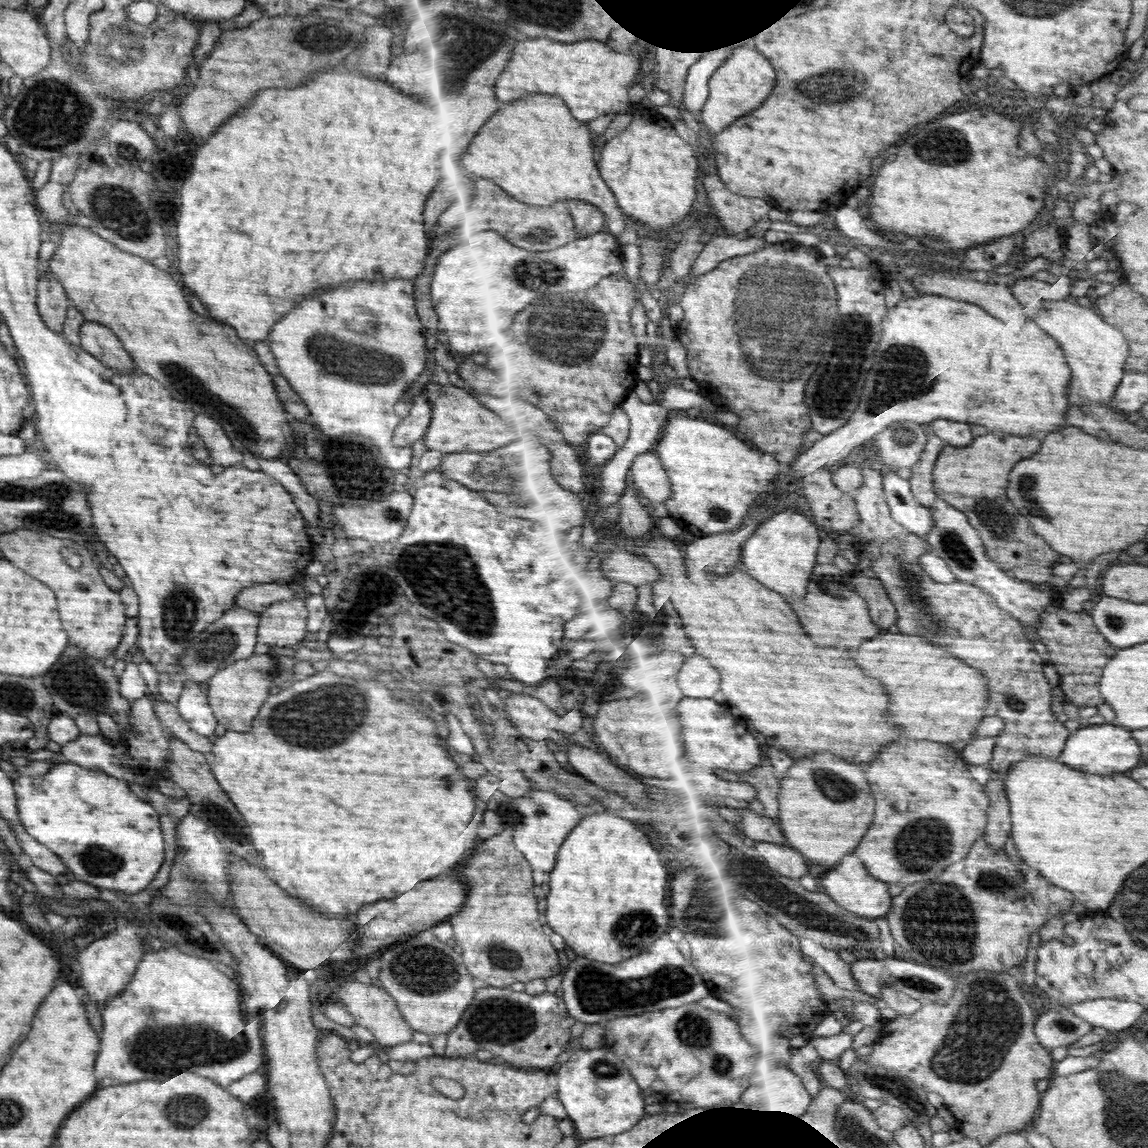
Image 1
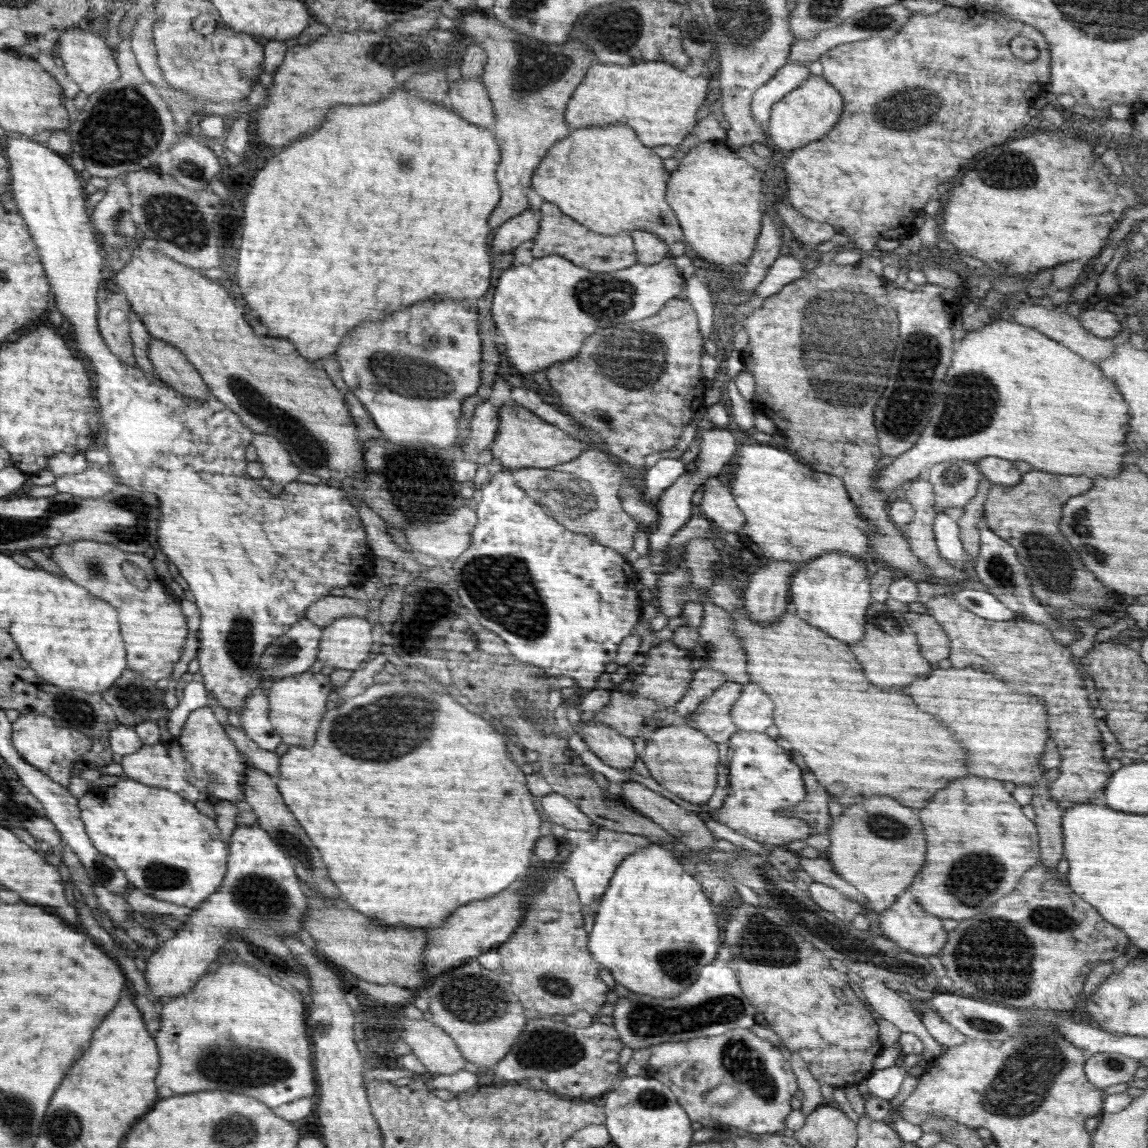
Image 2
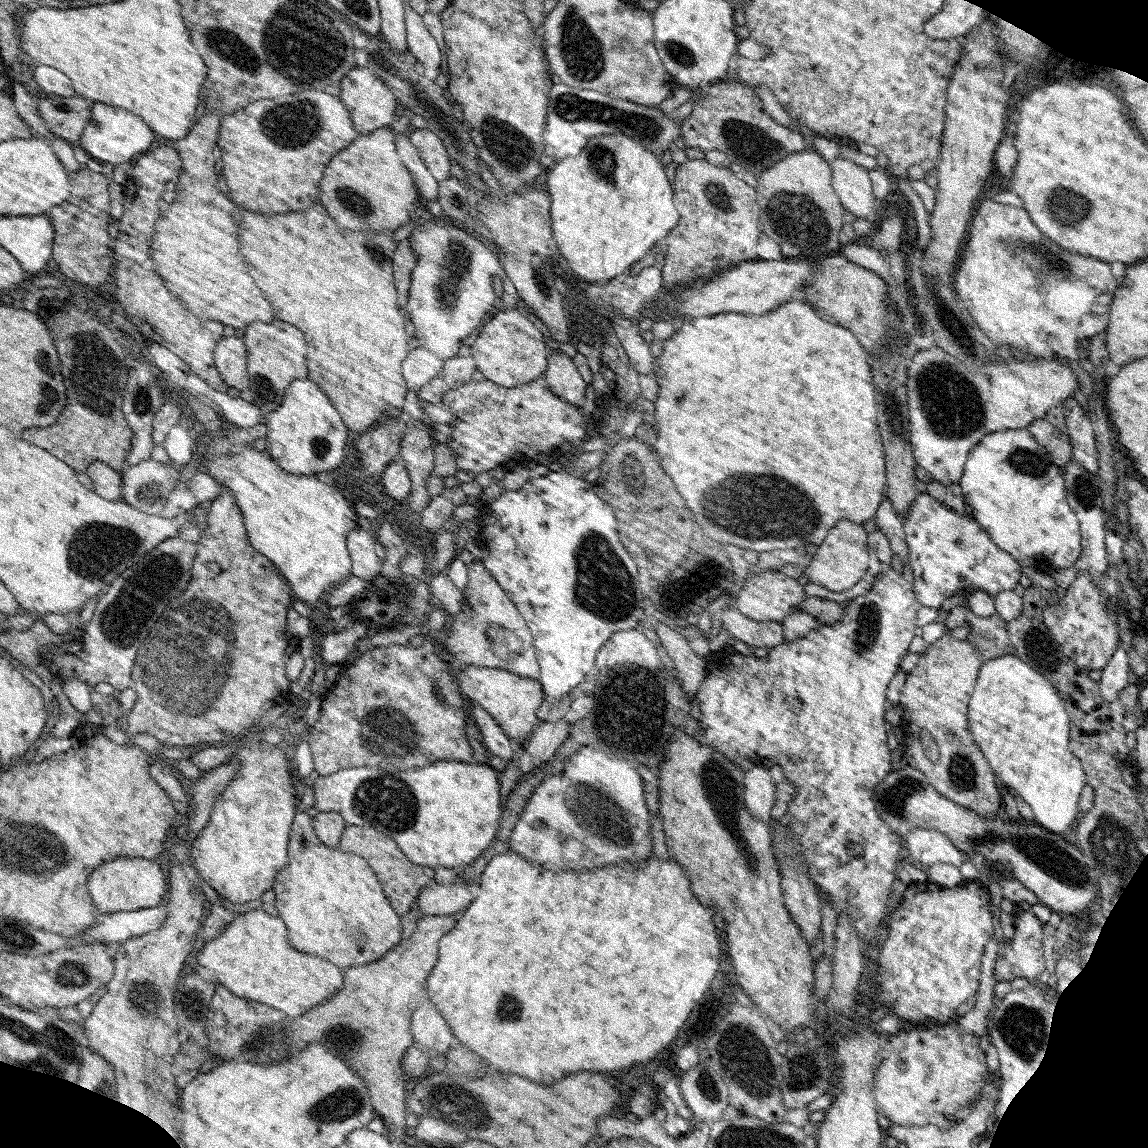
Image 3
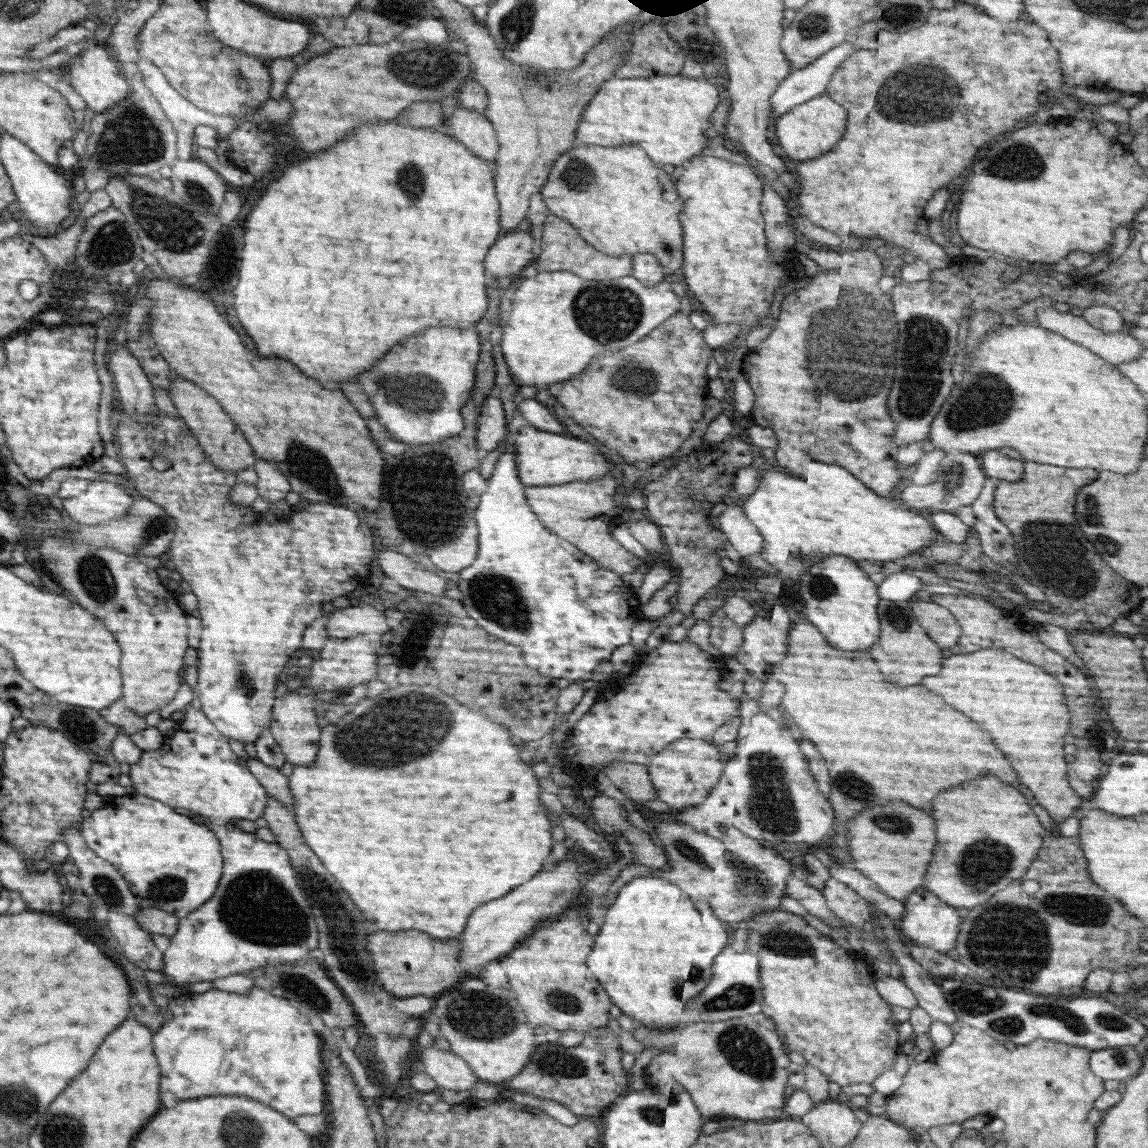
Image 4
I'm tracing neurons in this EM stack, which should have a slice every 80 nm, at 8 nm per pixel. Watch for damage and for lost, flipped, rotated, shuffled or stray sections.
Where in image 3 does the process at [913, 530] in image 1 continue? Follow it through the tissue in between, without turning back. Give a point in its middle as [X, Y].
[179, 443]

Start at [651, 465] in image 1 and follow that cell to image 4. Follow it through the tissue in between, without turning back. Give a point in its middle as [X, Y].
[743, 535]

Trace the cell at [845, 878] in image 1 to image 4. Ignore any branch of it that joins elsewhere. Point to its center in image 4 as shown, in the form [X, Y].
[928, 922]

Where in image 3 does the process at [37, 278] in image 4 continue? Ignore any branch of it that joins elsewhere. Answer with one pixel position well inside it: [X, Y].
[945, 1068]

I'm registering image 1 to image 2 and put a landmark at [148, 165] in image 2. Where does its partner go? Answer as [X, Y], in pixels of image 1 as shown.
[87, 152]

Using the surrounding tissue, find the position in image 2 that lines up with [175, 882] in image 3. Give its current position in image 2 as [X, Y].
[766, 139]

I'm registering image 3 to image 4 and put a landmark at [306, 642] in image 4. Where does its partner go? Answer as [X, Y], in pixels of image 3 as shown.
[797, 626]

